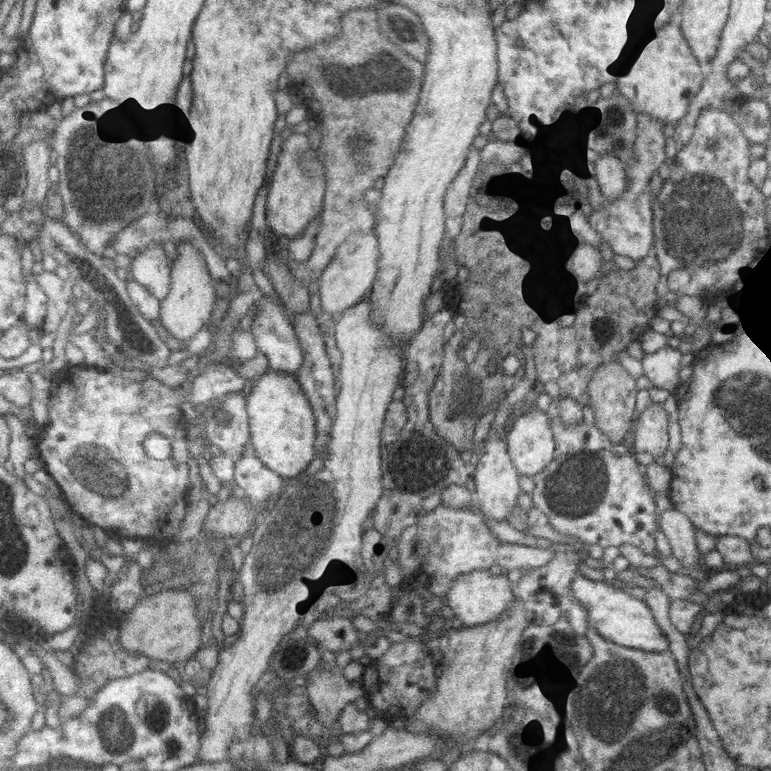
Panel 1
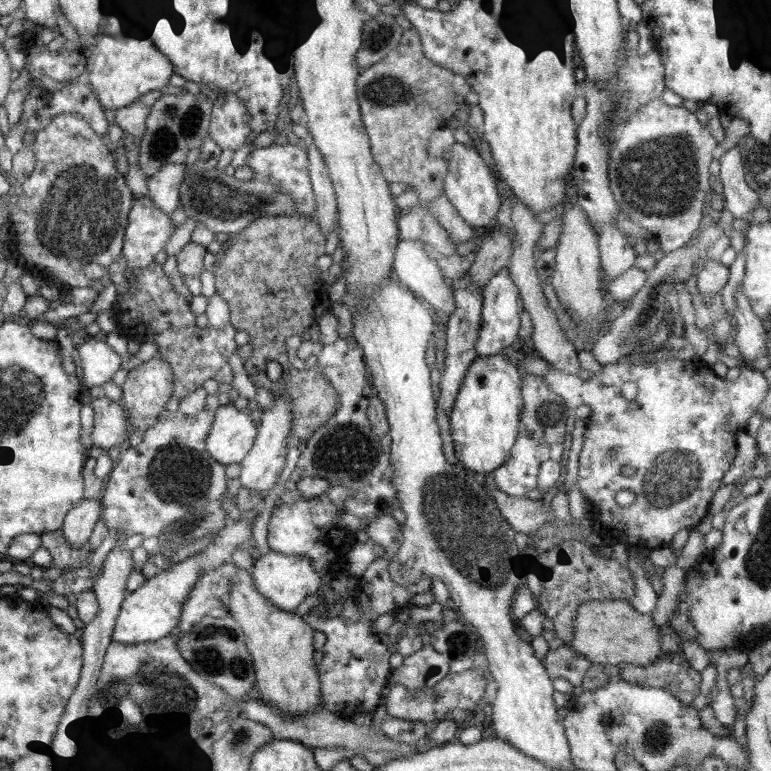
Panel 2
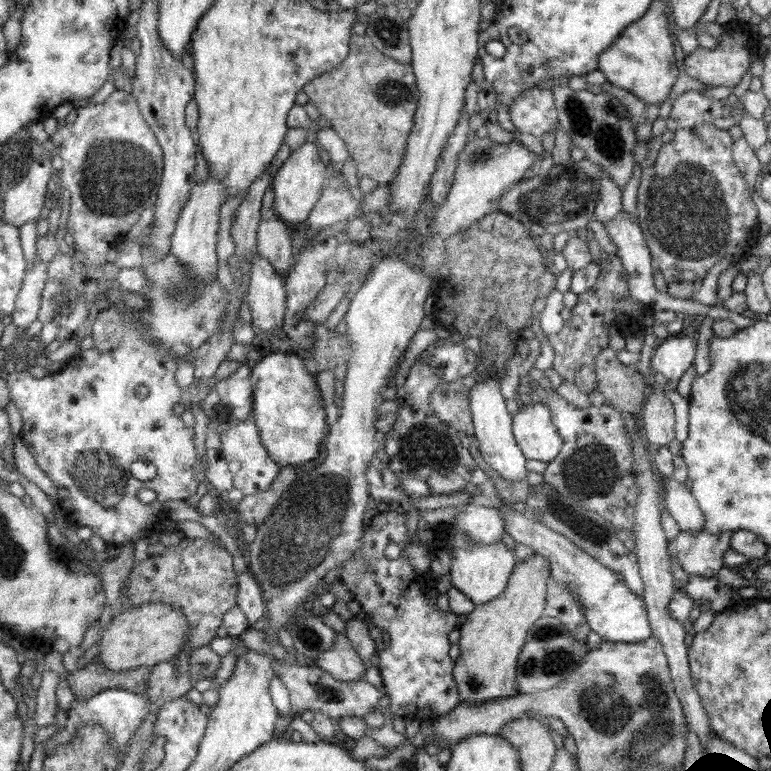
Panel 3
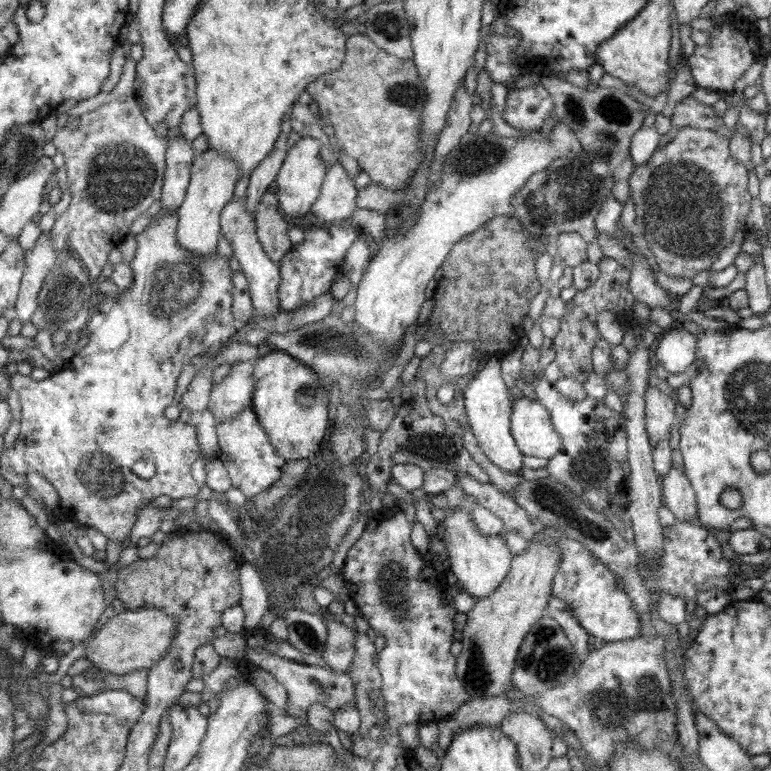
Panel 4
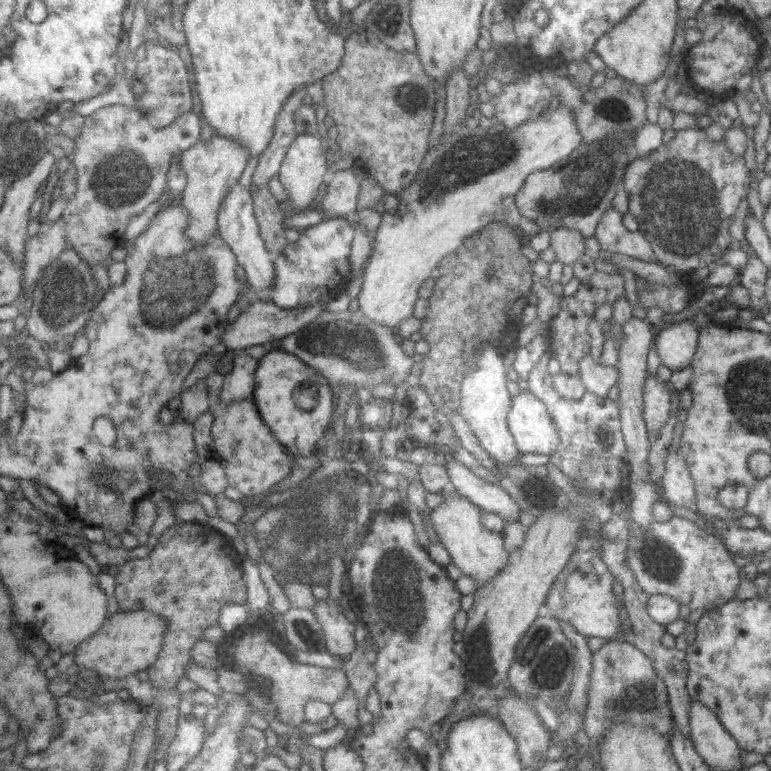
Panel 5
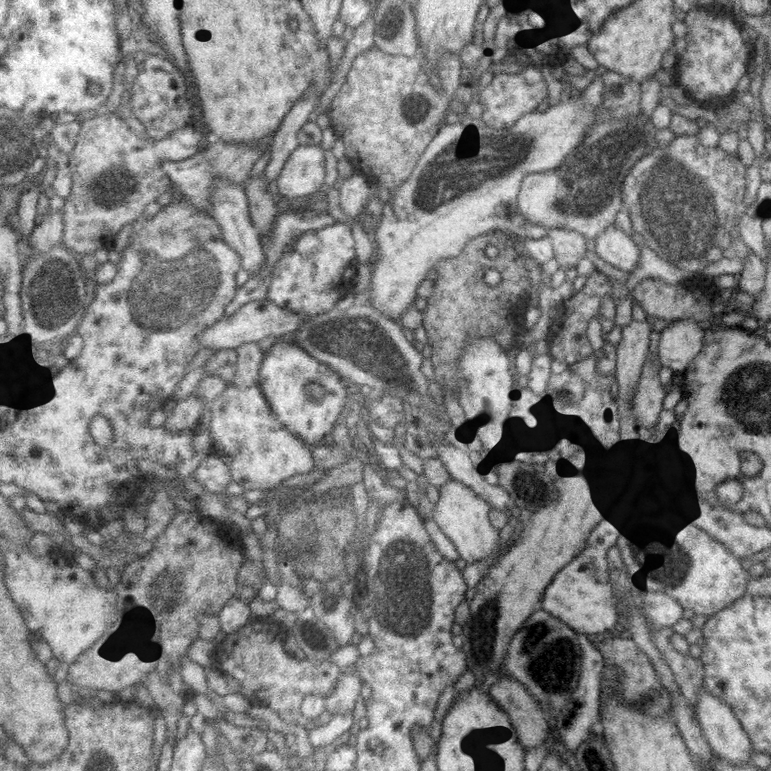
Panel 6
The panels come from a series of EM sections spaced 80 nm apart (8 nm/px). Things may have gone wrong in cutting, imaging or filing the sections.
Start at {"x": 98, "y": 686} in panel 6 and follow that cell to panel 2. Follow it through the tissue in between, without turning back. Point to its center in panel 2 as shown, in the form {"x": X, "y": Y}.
{"x": 609, "y": 632}

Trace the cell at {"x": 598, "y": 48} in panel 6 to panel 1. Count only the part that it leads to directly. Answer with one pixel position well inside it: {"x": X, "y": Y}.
{"x": 663, "y": 76}

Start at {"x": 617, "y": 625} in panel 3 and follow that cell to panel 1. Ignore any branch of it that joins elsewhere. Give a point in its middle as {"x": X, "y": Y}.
{"x": 623, "y": 620}

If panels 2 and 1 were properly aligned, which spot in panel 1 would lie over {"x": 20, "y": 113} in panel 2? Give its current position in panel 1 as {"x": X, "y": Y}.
{"x": 763, "y": 120}

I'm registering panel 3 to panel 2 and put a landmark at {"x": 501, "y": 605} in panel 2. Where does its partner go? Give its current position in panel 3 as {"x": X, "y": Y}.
{"x": 269, "y": 605}

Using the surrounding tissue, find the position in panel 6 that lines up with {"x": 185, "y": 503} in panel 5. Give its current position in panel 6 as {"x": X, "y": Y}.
{"x": 190, "y": 501}

